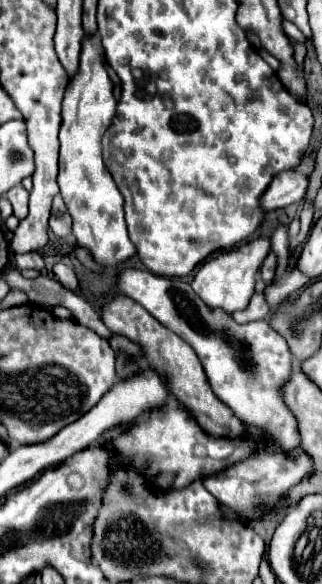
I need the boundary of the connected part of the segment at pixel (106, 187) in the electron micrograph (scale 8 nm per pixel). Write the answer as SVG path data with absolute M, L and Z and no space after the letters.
M100 36L82 40L80 70L68 82L62 102L60 128L60 194L74 220L74 238L80 248L86 248L94 262L108 274L116 274L118 266L136 254L128 238L124 222L124 198L112 180L102 160L102 136L116 116L116 98L112 94L112 80L104 68L104 50Z

